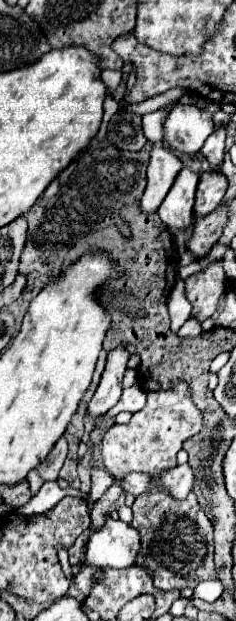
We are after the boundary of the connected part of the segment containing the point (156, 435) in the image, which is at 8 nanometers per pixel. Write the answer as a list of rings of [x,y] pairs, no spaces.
[[[178,383],[170,391],[148,393],[146,407],[136,411],[126,425],[112,425],[102,439],[104,467],[112,475],[126,475],[130,471],[148,473],[152,477],[176,467],[176,453],[182,443],[202,429],[202,411],[192,403],[190,391]]]

